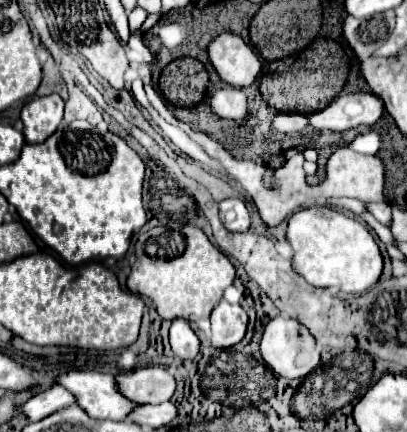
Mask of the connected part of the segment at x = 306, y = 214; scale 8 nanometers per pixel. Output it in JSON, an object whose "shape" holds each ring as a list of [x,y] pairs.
{"shape":[[[308,207],[296,211],[286,229],[294,249],[292,269],[314,287],[338,287],[344,293],[364,293],[382,273],[382,255],[370,229],[350,215],[330,207]]]}

